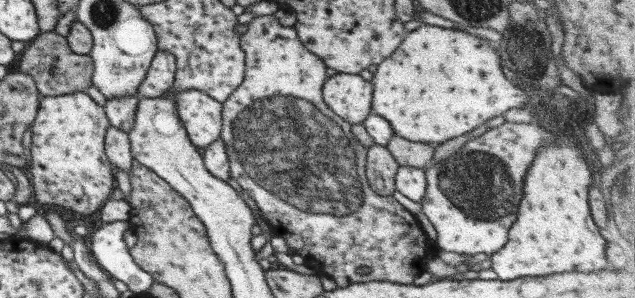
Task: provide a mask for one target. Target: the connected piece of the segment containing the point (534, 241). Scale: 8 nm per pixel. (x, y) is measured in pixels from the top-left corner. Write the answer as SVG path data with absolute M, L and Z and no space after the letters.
M563 122L559 124L559 133L553 134L554 141L541 145L534 154L529 168L523 178L522 197L518 204L516 219L508 228L506 243L492 255L489 255L491 270L502 281L515 280L522 277L547 276L564 272L595 272L605 264L604 248L612 234L599 230L591 220L587 193L591 184L591 172L585 157L581 155L579 146L575 145L574 136Z

